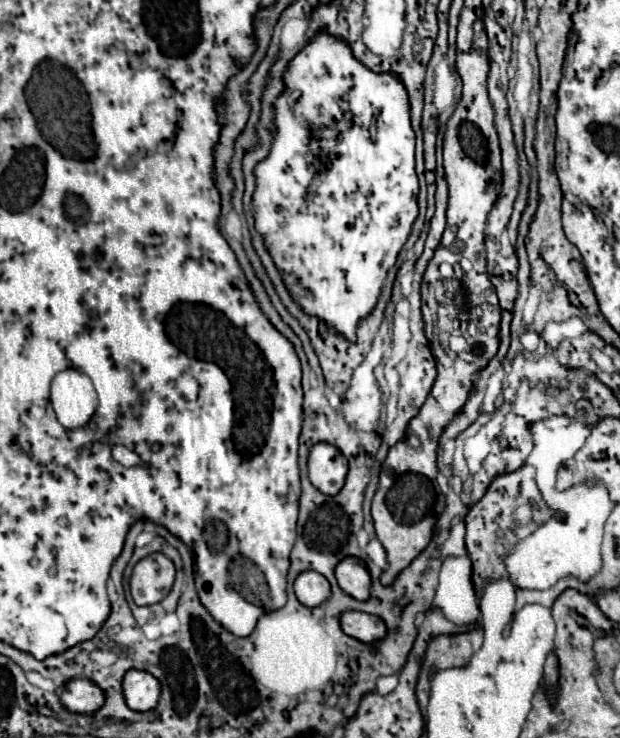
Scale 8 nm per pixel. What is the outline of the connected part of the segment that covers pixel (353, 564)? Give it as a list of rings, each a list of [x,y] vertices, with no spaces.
[[[346,557],[336,567],[336,579],[344,593],[354,599],[368,601],[370,599],[370,573],[366,565],[356,557]]]

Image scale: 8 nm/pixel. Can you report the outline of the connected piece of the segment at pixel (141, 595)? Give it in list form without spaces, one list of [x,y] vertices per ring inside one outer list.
[[[152,553],[136,563],[130,591],[136,605],[154,605],[162,601],[174,583],[174,563],[164,553]]]

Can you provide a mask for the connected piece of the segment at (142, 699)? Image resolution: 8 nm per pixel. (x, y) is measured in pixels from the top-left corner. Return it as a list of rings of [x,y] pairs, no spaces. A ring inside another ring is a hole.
[[[130,669],[124,675],[122,689],[124,689],[126,705],[134,711],[150,711],[152,707],[156,707],[160,699],[160,681],[148,671]]]

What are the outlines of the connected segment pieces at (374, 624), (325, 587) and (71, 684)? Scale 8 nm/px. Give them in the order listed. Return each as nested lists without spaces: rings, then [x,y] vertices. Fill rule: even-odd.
[[[346,611],[340,617],[342,631],[354,639],[360,639],[362,643],[374,643],[384,639],[388,633],[384,627],[384,621],[376,615],[370,613],[360,613],[360,611]]]
[[[316,571],[300,573],[298,579],[294,581],[294,591],[296,591],[298,601],[306,607],[322,605],[332,593],[328,579],[324,579],[324,575],[320,575]]]
[[[70,679],[60,695],[66,709],[74,713],[94,713],[104,705],[104,691],[90,679]]]

